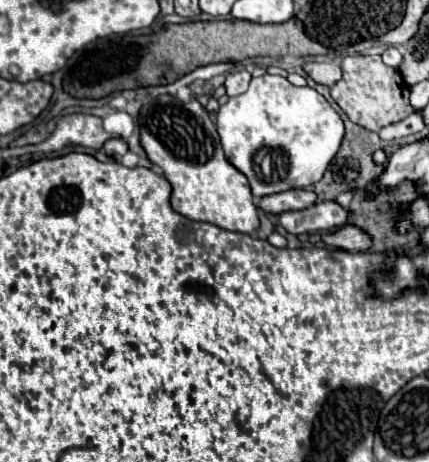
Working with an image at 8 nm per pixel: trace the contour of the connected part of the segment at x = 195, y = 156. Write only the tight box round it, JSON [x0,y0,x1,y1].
[139,95,259,233]

